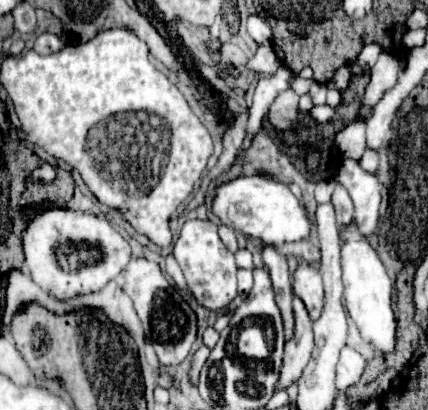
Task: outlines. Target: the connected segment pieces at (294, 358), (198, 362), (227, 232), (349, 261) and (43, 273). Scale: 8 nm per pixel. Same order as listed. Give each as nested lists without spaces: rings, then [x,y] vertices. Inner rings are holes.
[[[294,295],[294,317],[296,317],[296,331],[294,337],[286,343],[280,377],[276,381],[276,391],[288,389],[300,377],[314,347],[312,321],[308,317],[308,311],[304,309],[304,303],[296,295]]]
[[[205,345],[199,348],[193,356],[192,364],[190,367],[190,385],[198,385],[198,375],[200,375],[200,371],[204,364],[206,363],[211,349],[206,347]]]
[[[222,225],[220,227],[220,239],[222,239],[222,243],[232,251],[232,253],[236,253],[238,251],[238,243],[236,243],[236,233],[232,231],[232,229],[228,229],[226,225]]]
[[[356,225],[340,233],[342,239],[342,281],[346,309],[356,323],[362,339],[380,353],[392,353],[396,347],[396,317],[392,311],[392,279],[388,277],[378,253],[372,249],[370,239],[364,237]]]
[[[46,209],[30,217],[28,229],[24,231],[24,253],[24,267],[28,269],[32,279],[40,285],[42,291],[46,291],[50,297],[58,301],[70,301],[78,295],[100,291],[130,261],[128,241],[102,215],[90,215],[86,211],[76,213],[74,209]],[[64,243],[72,243],[76,247],[84,245],[84,255],[88,255],[88,249],[96,249],[98,255],[94,253],[94,259],[90,261],[84,257],[84,261],[76,265],[62,263],[58,247]]]

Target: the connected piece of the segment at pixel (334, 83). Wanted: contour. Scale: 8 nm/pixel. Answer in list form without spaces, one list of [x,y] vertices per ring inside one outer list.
[[[340,67],[340,69],[334,73],[334,79],[328,81],[326,85],[340,91],[340,89],[346,89],[348,81],[350,81],[350,69],[348,69],[348,67]]]

